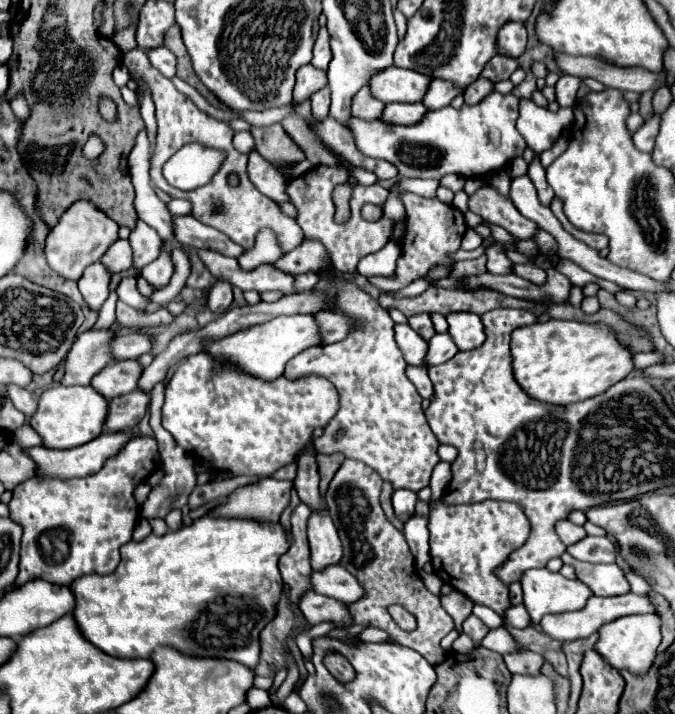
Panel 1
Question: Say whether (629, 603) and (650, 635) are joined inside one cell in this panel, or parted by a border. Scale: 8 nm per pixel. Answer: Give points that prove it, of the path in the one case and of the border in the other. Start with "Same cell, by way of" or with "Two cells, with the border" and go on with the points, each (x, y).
Two cells, with the border (599, 633), (599, 629), (604, 624), (608, 624), (608, 622), (616, 620), (616, 618), (634, 614), (657, 613)

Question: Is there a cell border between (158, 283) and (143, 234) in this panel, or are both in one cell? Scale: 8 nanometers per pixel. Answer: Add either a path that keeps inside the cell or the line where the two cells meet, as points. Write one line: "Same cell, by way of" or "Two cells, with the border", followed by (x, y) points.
Two cells, with the border (141, 275), (142, 270), (148, 264), (150, 264), (150, 262), (153, 262), (161, 254), (162, 250)

